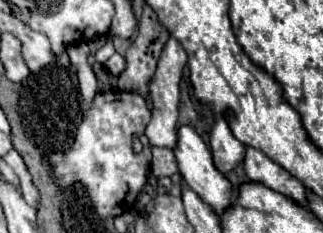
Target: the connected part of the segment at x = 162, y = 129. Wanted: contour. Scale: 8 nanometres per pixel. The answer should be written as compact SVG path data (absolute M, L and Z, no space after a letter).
M169 38L165 48L163 48L163 54L159 58L159 66L157 66L157 72L155 76L151 78L149 82L149 94L151 94L151 100L153 100L153 118L145 130L149 142L153 146L165 146L165 148L173 148L175 142L177 142L177 108L179 108L179 80L181 80L181 72L183 72L183 66L187 62L187 54L185 50L181 48L181 44L175 40L175 38Z

